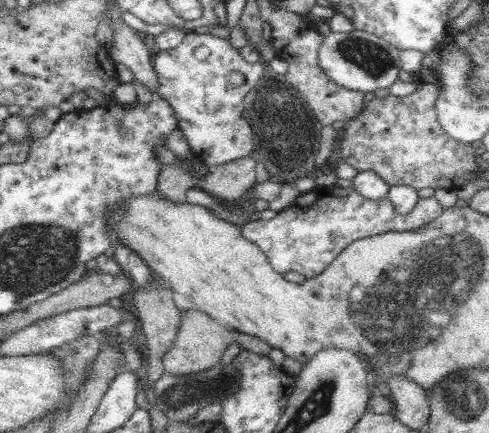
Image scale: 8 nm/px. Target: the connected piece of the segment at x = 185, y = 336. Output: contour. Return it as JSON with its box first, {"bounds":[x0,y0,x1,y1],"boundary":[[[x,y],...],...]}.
{"bounds":[164,309,271,376],"boundary":[[[189,309],[183,310],[183,320],[178,334],[178,339],[174,347],[166,354],[164,358],[166,371],[170,375],[186,376],[192,373],[206,372],[214,366],[222,363],[222,357],[226,355],[228,347],[232,343],[239,342],[243,350],[253,351],[268,355],[271,347],[259,337],[242,333],[228,325],[224,325],[215,320],[202,310]]]}

